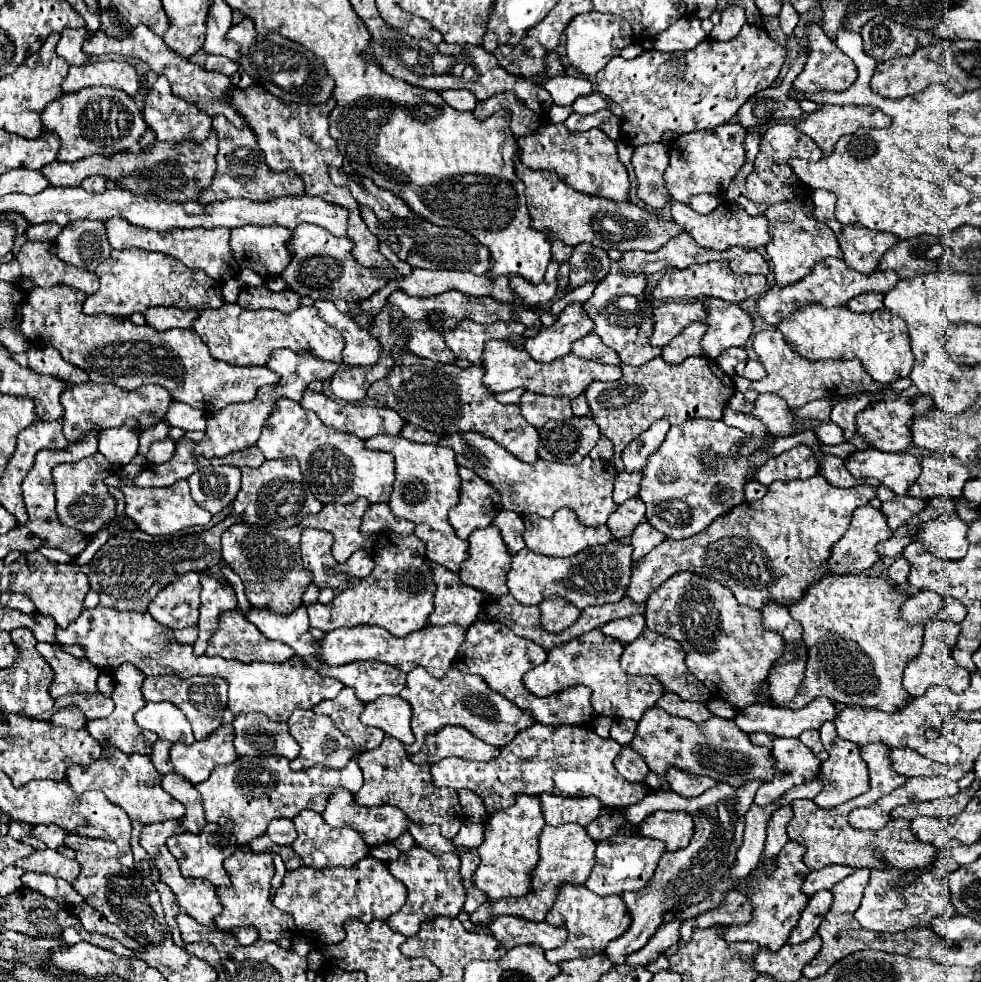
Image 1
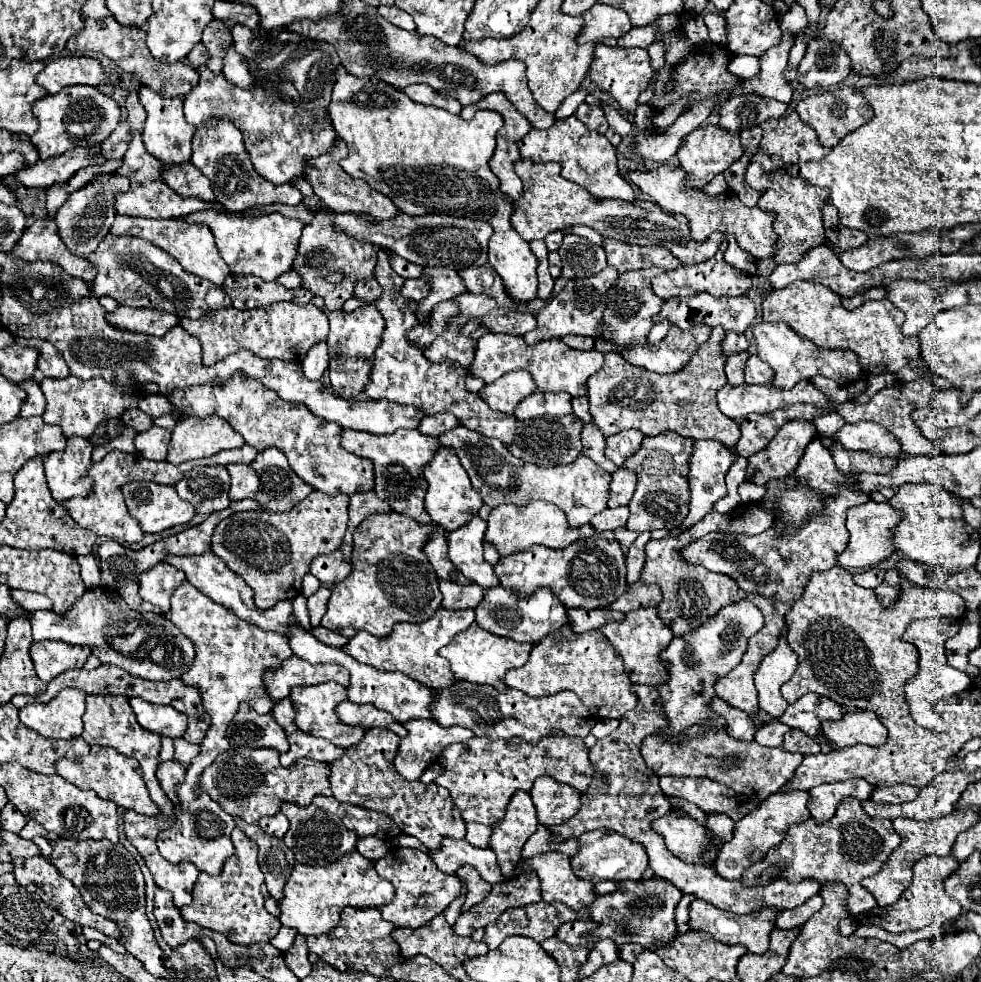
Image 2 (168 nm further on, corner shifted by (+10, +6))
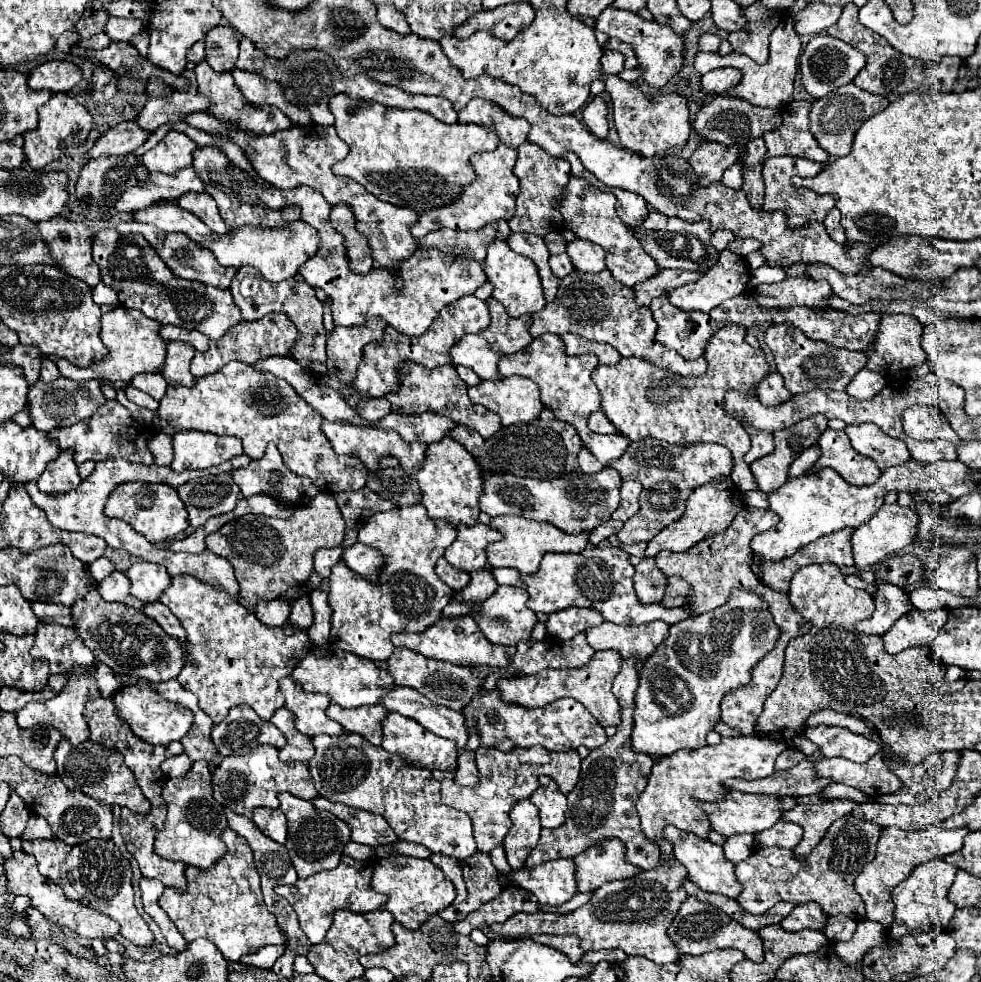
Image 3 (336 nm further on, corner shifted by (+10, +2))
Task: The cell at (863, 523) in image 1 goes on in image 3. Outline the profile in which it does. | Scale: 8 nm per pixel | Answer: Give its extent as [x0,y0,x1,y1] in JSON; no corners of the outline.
[851,503,917,569]

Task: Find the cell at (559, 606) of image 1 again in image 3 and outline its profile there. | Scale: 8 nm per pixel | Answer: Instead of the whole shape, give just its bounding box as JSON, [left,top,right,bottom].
[473,585,539,645]

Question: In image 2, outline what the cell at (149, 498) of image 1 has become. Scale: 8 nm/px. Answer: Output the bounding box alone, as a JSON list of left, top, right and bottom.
[123,481,193,533]

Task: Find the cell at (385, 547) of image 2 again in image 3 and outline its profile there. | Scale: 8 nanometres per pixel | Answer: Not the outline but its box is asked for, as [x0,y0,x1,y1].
[331,503,457,661]

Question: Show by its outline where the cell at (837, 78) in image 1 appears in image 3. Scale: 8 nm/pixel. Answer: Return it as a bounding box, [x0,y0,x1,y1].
[799,35,865,99]

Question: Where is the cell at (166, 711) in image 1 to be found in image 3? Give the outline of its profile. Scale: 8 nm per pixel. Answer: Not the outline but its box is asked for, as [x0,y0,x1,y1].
[113,679,193,747]

